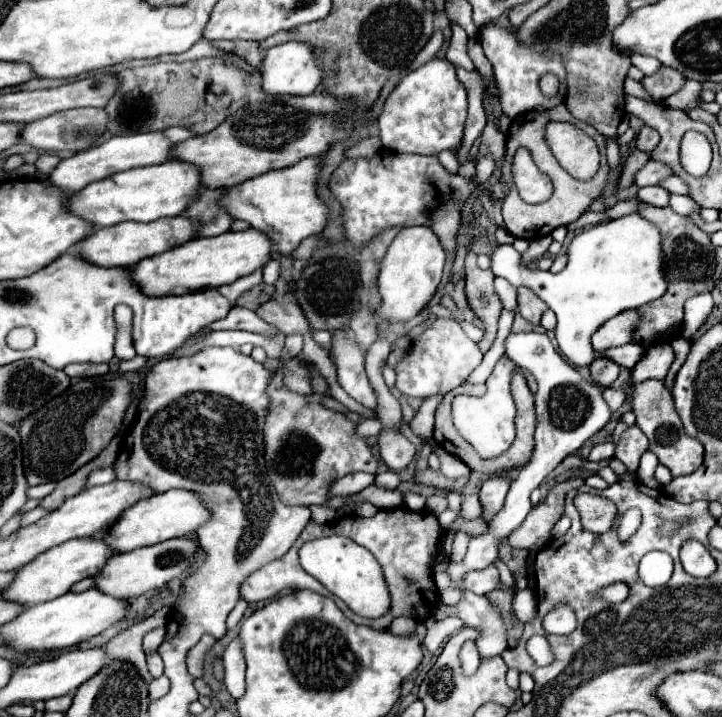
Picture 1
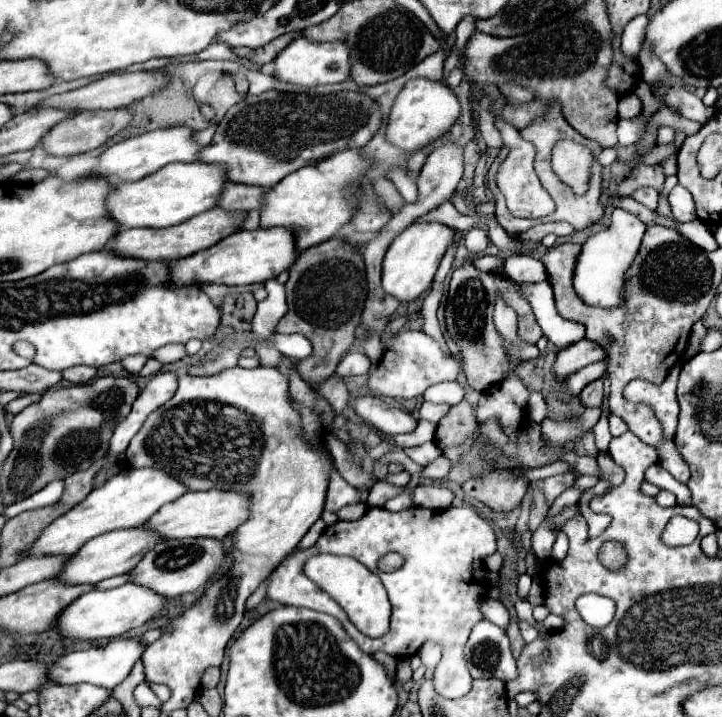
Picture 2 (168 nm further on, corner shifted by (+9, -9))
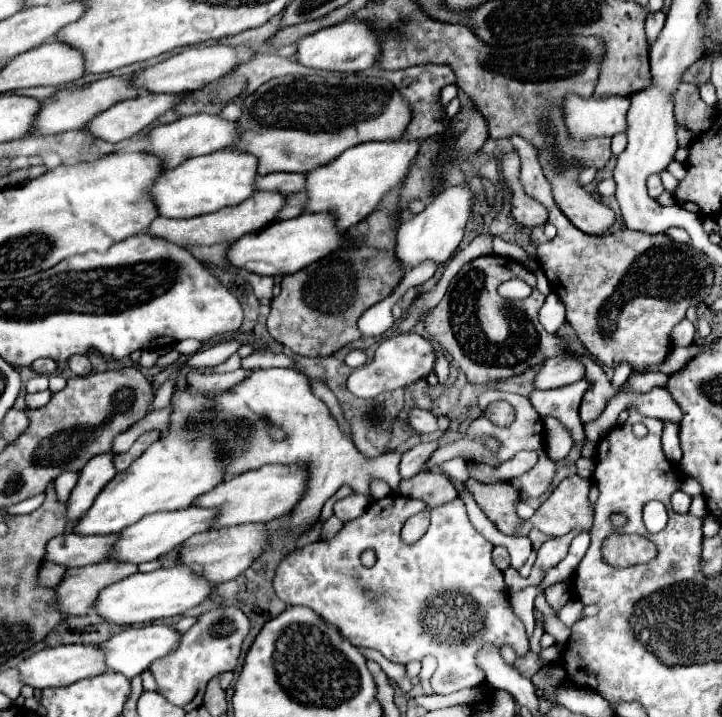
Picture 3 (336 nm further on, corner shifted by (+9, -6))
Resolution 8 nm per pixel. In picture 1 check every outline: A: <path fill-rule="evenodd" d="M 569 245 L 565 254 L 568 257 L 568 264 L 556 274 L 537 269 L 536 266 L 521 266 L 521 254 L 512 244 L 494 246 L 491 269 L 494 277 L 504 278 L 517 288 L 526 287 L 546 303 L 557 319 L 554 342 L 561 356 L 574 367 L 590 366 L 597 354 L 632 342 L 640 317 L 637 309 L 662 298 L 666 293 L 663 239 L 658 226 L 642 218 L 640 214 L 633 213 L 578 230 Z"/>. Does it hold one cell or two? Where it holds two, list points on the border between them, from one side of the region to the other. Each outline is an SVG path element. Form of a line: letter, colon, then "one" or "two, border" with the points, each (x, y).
A: two, border (636, 309), (627, 309), (610, 317), (591, 336), (591, 346), (597, 353)

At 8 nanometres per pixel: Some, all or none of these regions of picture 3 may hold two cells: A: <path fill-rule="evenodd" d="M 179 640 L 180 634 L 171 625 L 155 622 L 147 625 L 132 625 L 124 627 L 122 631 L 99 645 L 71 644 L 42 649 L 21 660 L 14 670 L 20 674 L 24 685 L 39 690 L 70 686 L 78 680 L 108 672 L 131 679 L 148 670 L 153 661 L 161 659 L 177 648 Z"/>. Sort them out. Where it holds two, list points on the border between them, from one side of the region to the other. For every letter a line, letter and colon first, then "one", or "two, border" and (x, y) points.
A: two, border (98, 645), (97, 648), (101, 653), (104, 665), (109, 671)

